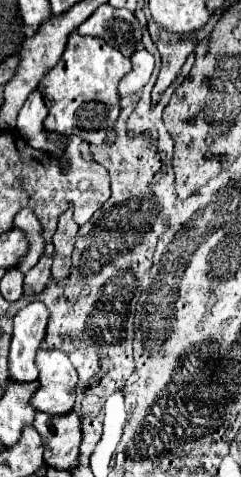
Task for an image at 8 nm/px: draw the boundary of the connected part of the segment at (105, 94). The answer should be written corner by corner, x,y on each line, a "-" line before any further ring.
69,34
67,48
61,60
51,68
39,82
39,90
49,108
45,118
45,128
59,134
75,134
89,144
101,144
107,132
113,130
121,106
117,86
125,74
131,70
131,60
119,50
113,50
101,38

